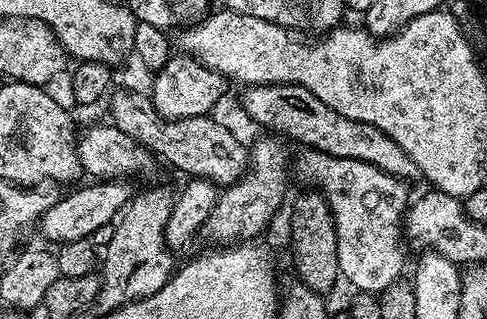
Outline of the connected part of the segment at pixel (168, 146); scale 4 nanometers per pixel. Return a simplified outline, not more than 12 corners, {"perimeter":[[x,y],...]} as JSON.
{"perimeter":[[117,89],[113,126],[185,176],[218,187],[249,170],[249,148],[199,115],[166,122]]}

